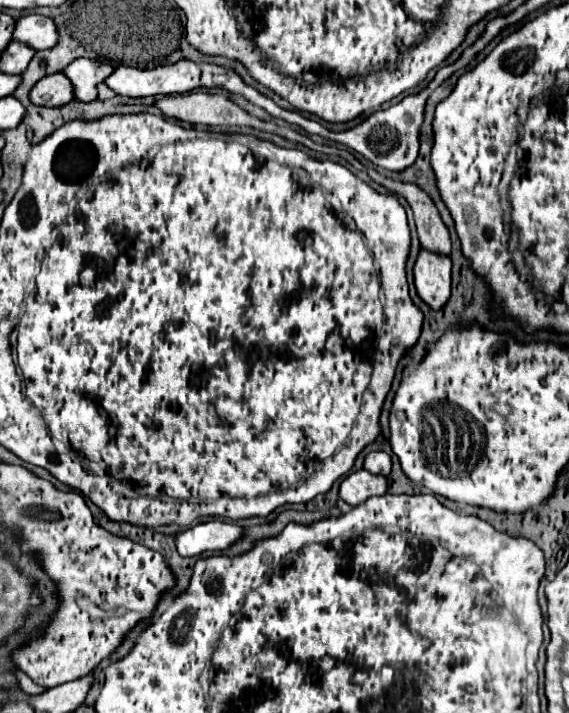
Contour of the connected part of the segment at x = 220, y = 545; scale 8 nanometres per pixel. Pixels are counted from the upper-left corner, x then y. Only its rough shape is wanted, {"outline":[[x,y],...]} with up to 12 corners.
{"outline":[[198,523],[176,535],[182,557],[226,551],[244,527]]}

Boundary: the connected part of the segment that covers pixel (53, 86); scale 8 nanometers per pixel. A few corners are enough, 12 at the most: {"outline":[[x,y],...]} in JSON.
{"outline":[[64,73],[34,85],[30,101],[62,107],[74,101],[72,81]]}

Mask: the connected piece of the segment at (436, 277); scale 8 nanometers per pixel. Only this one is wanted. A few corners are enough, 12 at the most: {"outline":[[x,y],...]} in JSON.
{"outline":[[420,251],[414,283],[430,309],[450,299],[450,257]]}

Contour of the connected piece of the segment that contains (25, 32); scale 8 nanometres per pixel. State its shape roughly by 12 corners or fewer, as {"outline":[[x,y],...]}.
{"outline":[[44,15],[16,19],[14,39],[36,51],[58,43]]}

